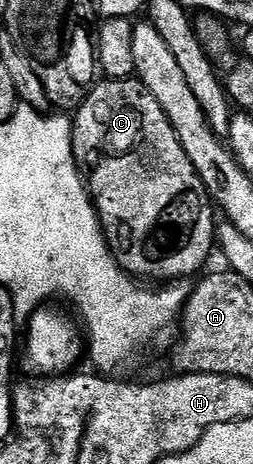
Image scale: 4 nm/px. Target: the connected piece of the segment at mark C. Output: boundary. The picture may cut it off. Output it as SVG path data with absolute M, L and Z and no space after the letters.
M135 77L130 78L114 78L111 80L100 80L92 87L92 91L88 94L88 99L80 106L80 109L75 111L74 121L72 124L72 155L76 157L76 164L80 167L81 175L87 185L88 193L92 196L92 204L96 208L96 214L100 218L100 227L104 230L104 239L108 242L108 246L112 250L112 255L116 257L116 263L128 274L137 280L143 280L148 284L171 284L181 280L188 280L191 274L199 275L204 265L208 262L208 257L211 256L212 250L214 254L214 247L218 242L218 210L212 201L212 197L208 195L208 190L202 184L202 180L198 176L198 172L194 168L194 164L190 164L190 156L186 156L186 148L182 148L182 144L178 140L178 136L174 132L174 128L170 124L170 120L166 116L166 112L162 112L162 104L158 104L158 100L154 100L154 96L146 89L144 83L137 80Z

